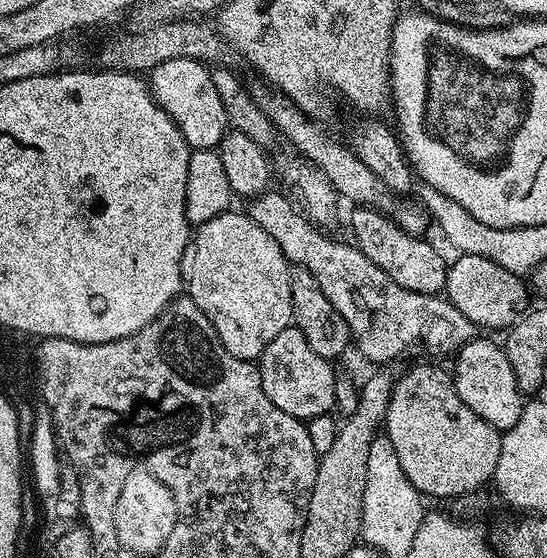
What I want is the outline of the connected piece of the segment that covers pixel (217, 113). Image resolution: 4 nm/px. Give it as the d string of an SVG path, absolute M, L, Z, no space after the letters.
M170 59L149 72L151 96L181 129L185 141L196 151L218 148L229 130L225 107L204 62L195 59Z

